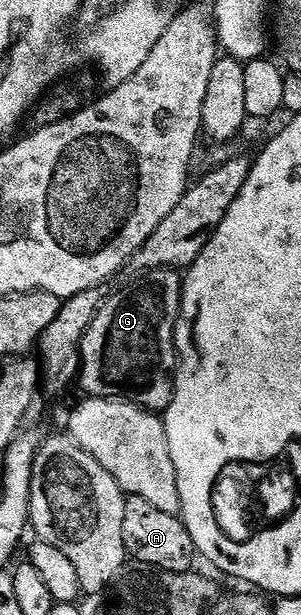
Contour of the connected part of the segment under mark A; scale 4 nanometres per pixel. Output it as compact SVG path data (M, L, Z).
M127 496L124 507L124 547L133 560L135 557L139 561L139 566L159 569L162 573L189 573L195 568L196 550L192 543L192 535L188 535L188 527L182 522L181 516L152 507L148 499Z

